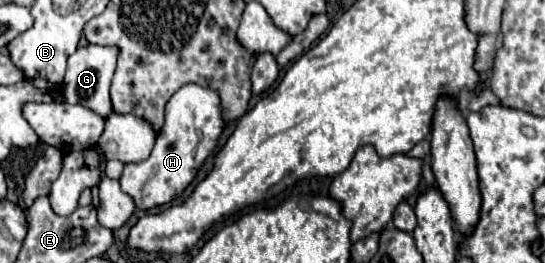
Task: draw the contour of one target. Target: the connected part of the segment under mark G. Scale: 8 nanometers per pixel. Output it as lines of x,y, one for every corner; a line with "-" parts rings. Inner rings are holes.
102,45
78,47
76,53
68,57
68,65
66,65
66,75
62,85
62,95
66,103
84,105
102,117
112,115
114,111
112,111
108,89
114,75
114,67
116,67
116,55
118,55
118,49
112,49
112,47
102,47

